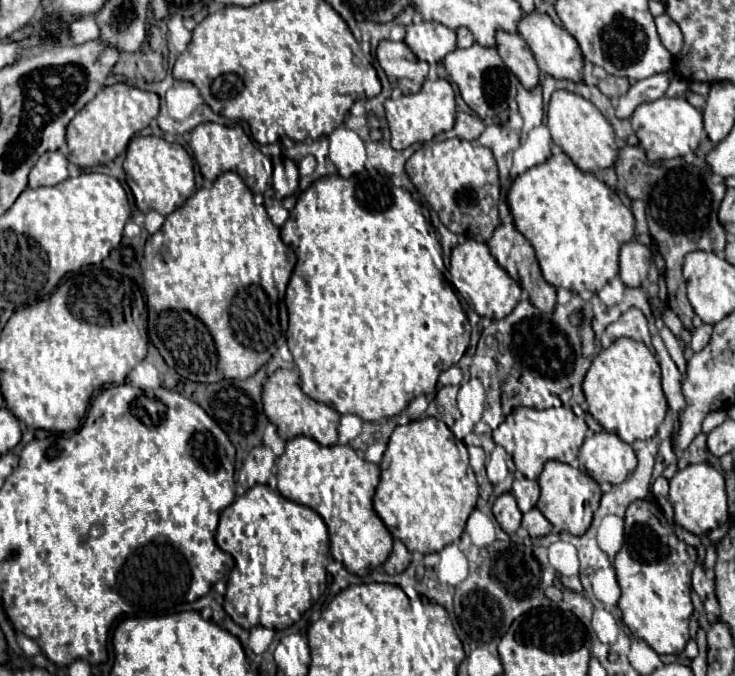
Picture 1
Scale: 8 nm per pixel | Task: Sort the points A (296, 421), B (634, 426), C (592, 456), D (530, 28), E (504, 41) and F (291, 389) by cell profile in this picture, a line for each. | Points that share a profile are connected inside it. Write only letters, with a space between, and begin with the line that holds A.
A F
B
C
D
E

